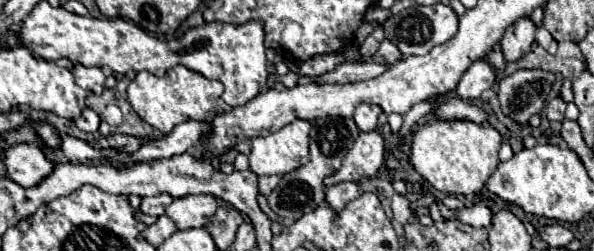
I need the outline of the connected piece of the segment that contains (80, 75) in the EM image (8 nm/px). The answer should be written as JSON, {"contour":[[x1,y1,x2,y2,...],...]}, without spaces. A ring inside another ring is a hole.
{"contour":[[76,63,74,69,72,69,72,73,74,73,76,83,82,89,88,89,88,91,94,91,94,93,102,93,104,91,106,75,102,73,100,67,84,67,84,65]]}

